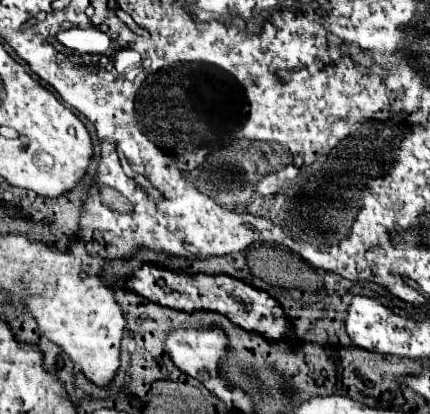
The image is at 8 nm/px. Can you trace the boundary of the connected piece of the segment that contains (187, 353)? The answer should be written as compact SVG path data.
M177 328L167 334L165 348L183 374L205 382L203 372L217 378L217 364L225 356L227 338L221 328Z

